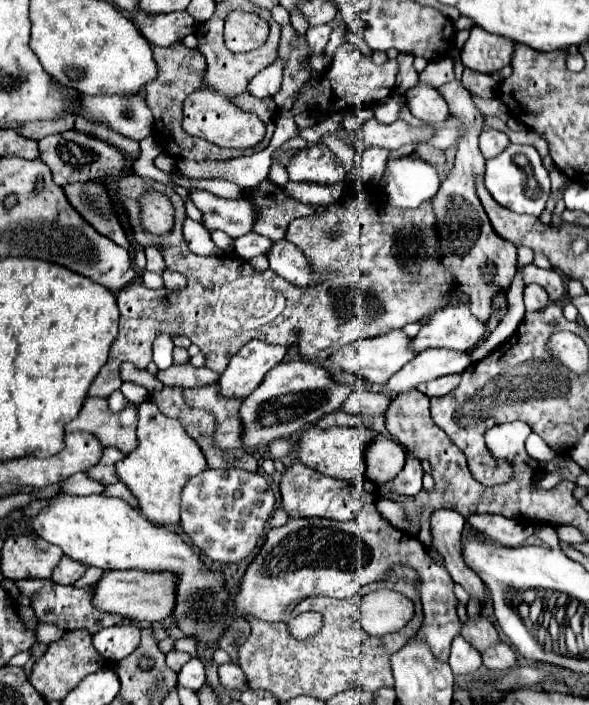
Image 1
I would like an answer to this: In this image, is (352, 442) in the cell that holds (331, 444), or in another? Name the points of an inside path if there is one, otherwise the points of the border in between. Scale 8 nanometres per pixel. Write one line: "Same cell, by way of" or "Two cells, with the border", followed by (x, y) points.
Same cell, by way of (343, 439), (351, 444)

